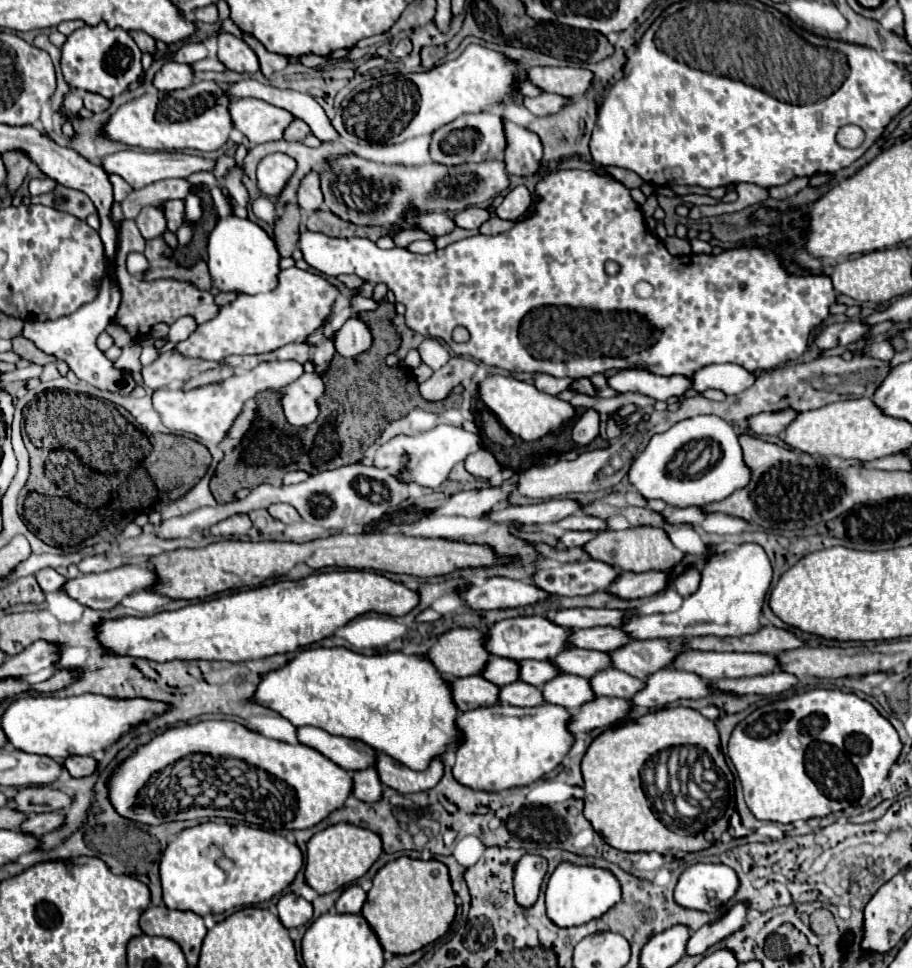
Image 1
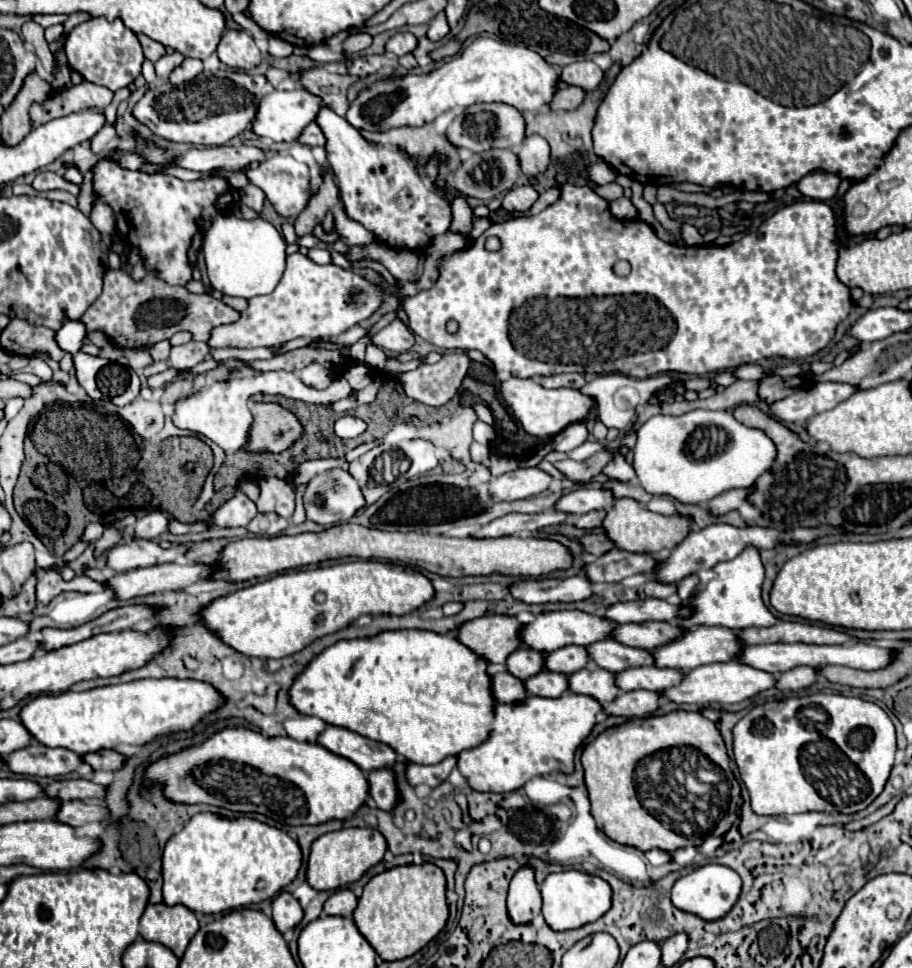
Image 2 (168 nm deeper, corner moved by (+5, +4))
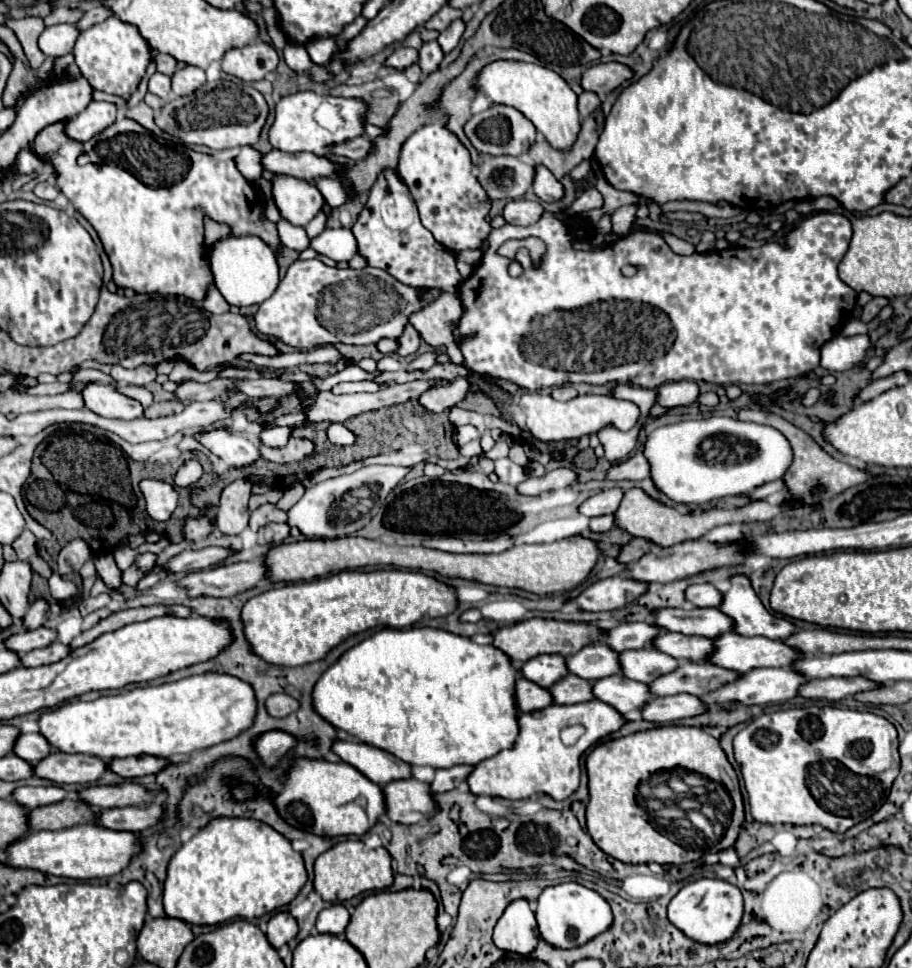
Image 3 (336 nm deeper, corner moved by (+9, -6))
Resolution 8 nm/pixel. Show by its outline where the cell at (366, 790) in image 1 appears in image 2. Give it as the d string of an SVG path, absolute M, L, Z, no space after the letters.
M389 769L369 771L367 783L369 783L369 797L373 797L377 807L383 811L391 811L397 803L397 787L393 773Z

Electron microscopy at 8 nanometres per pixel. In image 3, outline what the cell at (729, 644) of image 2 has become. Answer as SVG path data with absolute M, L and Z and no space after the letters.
M725 633L713 641L715 653L709 661L739 673L757 667L789 667L789 659L797 659L797 651L793 651L793 647L785 647L783 641L773 641L767 637Z

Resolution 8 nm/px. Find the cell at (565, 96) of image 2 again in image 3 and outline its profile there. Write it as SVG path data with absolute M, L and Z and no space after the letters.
M585 91L583 95L579 95L579 111L581 111L581 117L585 119L585 117L589 117L595 109L599 109L601 107L601 99L595 95L595 93L591 93L591 91Z

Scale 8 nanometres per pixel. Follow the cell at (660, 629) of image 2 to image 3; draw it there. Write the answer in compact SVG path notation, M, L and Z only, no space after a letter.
M663 633L655 639L655 647L675 659L687 659L693 663L705 663L705 655L713 651L713 643L701 637L689 637L681 633Z

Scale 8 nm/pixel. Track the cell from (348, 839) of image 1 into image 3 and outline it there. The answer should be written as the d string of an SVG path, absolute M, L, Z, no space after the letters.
M341 841L329 851L321 853L315 861L315 891L329 903L343 903L363 891L387 889L393 885L393 869L391 855L385 847L365 849L363 841Z

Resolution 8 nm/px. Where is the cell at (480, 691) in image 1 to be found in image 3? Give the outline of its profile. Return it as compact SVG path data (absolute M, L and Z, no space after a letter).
M525 677L517 679L517 705L523 713L545 709L551 703L553 703L553 695L549 695L549 689L537 687L537 683Z

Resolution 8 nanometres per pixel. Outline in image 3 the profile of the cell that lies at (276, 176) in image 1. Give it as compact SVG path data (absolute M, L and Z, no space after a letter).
M279 175L273 181L273 199L283 215L293 225L305 227L325 205L323 195L317 187L303 179Z

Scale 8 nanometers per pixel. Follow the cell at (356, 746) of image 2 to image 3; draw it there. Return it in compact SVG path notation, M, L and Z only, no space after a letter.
M337 741L333 745L333 751L349 765L359 769L365 777L369 777L373 783L385 787L385 783L397 781L397 779L409 779L411 777L411 765L397 759L395 755L381 751L367 743L353 743L353 741Z

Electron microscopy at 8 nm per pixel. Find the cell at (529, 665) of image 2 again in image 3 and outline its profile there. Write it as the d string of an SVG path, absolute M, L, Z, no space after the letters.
M537 655L523 663L521 673L525 679L549 689L553 683L557 683L557 679L569 675L569 669L565 667L563 655Z

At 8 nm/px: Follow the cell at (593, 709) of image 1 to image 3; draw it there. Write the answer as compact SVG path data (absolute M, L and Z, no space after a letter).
M671 695L671 697L653 697L643 707L643 719L653 723L675 723L685 717L703 715L707 707L701 703L697 695Z

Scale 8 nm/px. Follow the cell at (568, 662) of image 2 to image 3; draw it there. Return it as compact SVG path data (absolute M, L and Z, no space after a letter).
M595 643L567 657L567 667L573 675L597 681L605 675L621 675L621 663L617 663L617 655L619 653L613 651L609 645Z

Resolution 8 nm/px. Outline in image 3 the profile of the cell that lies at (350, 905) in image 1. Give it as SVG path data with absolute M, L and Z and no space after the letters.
M329 905L325 907L319 917L317 917L317 925L315 929L319 933L329 933L329 935L343 935L349 923L349 913L343 905Z

